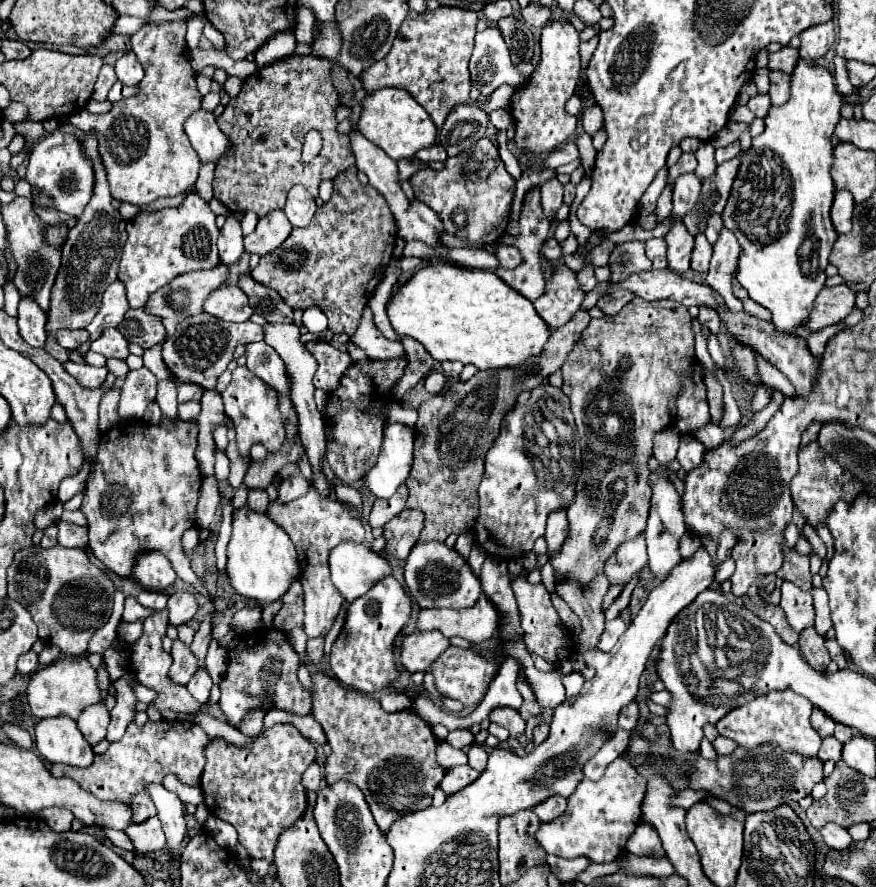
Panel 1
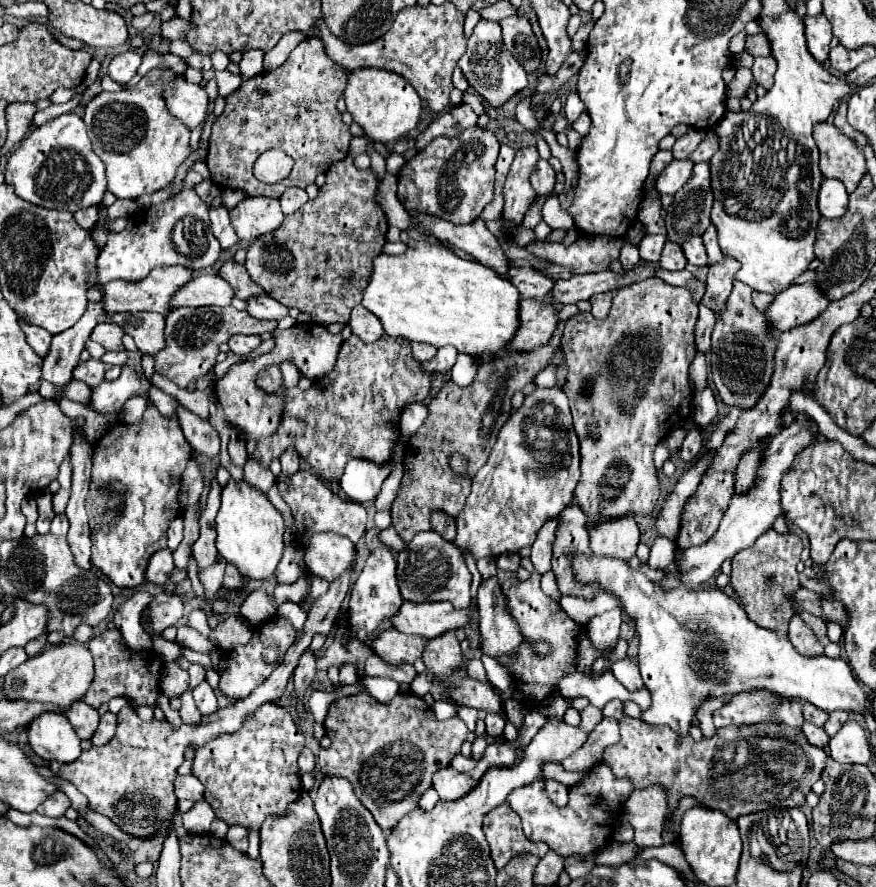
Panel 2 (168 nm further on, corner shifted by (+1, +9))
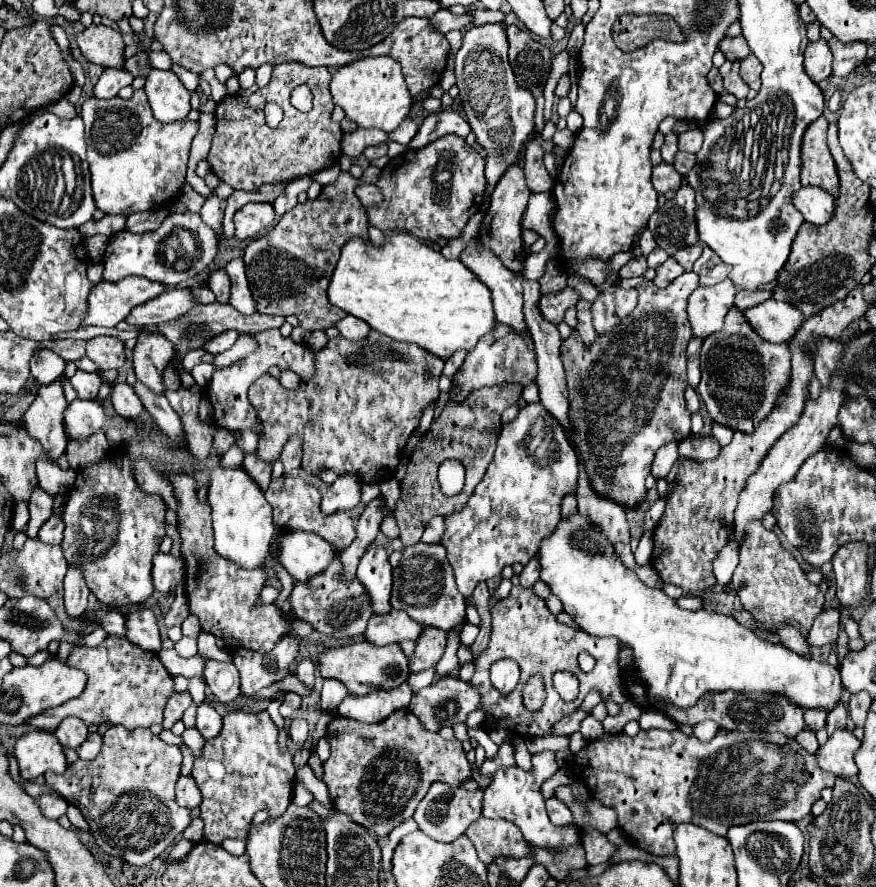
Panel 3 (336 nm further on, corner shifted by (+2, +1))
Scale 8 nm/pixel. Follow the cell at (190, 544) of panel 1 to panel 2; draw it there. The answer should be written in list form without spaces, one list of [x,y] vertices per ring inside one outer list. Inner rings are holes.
[[[175,518],[175,520],[171,522],[167,536],[169,536],[169,544],[167,544],[167,546],[169,546],[171,550],[175,550],[175,548],[181,544],[181,540],[183,540],[183,520],[181,520],[181,518]]]

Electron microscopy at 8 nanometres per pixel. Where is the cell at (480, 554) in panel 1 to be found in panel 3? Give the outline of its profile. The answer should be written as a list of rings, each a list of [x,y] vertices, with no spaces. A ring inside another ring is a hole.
[[[390,610],[386,616],[376,616],[368,620],[368,626],[364,630],[364,640],[376,646],[386,646],[392,642],[402,640],[416,640],[420,632],[424,630],[422,624],[414,622],[412,618],[404,616],[400,610]]]

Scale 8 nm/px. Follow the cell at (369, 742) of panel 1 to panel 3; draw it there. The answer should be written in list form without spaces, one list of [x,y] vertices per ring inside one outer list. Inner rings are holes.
[[[408,708],[392,712],[386,720],[378,724],[364,724],[358,720],[334,716],[334,720],[328,726],[326,738],[330,742],[332,752],[330,758],[324,762],[322,780],[328,786],[334,808],[348,814],[356,824],[364,826],[378,838],[388,836],[398,824],[408,820],[434,782],[460,786],[462,782],[472,778],[472,768],[466,760],[462,744],[456,738],[444,740],[438,732],[424,730],[420,720],[416,720],[416,716]]]

